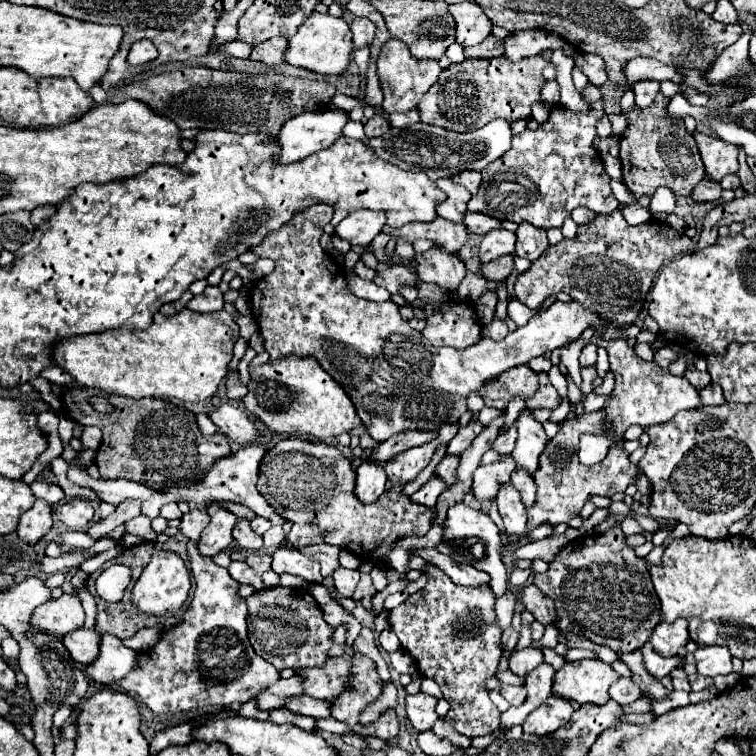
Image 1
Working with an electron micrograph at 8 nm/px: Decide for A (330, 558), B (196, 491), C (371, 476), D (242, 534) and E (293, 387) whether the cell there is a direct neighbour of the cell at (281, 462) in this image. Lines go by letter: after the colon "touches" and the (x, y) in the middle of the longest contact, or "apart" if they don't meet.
A: touches (321, 542)
B: touches (262, 494)
C: touches (356, 496)
D: apart
E: touches (303, 438)

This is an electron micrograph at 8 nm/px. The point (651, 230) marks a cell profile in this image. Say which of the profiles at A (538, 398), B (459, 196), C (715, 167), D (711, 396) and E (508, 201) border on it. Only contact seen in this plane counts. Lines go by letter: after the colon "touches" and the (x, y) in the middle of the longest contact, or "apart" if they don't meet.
A: apart
B: apart
C: apart
D: apart
E: touches (607, 212)

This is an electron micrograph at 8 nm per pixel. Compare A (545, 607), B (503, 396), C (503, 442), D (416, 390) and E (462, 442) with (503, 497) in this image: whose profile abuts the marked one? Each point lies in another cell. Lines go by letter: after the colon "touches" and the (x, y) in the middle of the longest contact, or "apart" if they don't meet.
A: apart
B: apart
C: apart
D: apart
E: apart

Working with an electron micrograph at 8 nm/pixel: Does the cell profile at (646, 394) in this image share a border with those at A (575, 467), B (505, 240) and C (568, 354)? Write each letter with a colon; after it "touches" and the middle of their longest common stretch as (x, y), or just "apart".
A: touches (594, 434)
B: apart
C: apart

